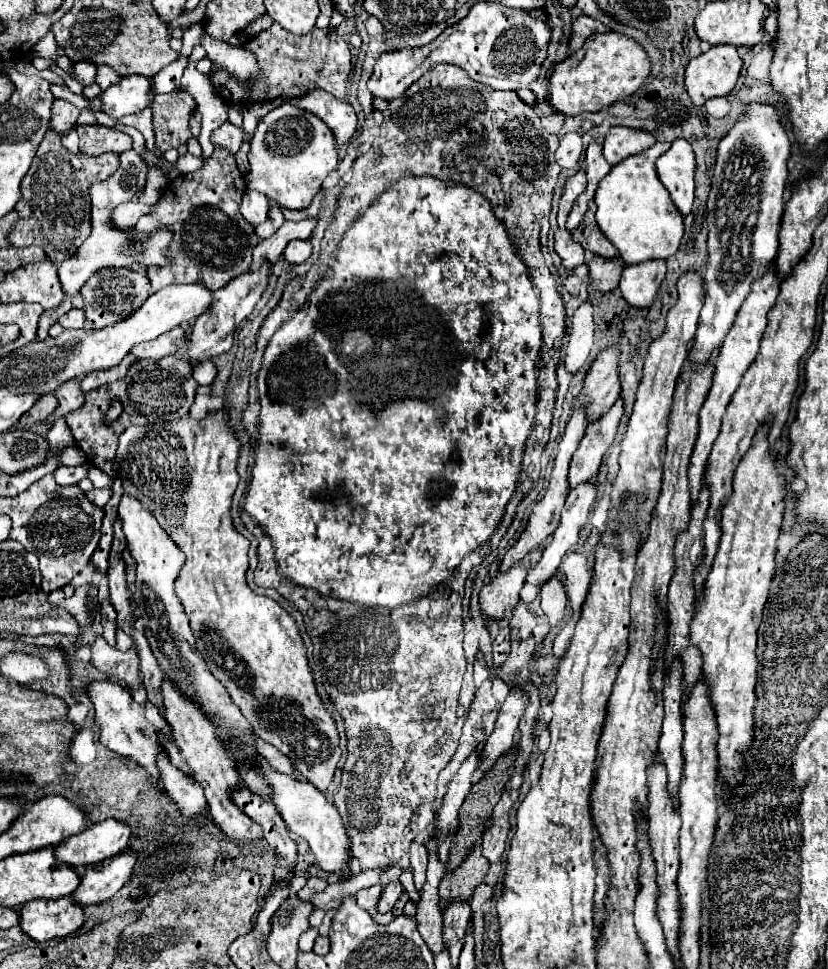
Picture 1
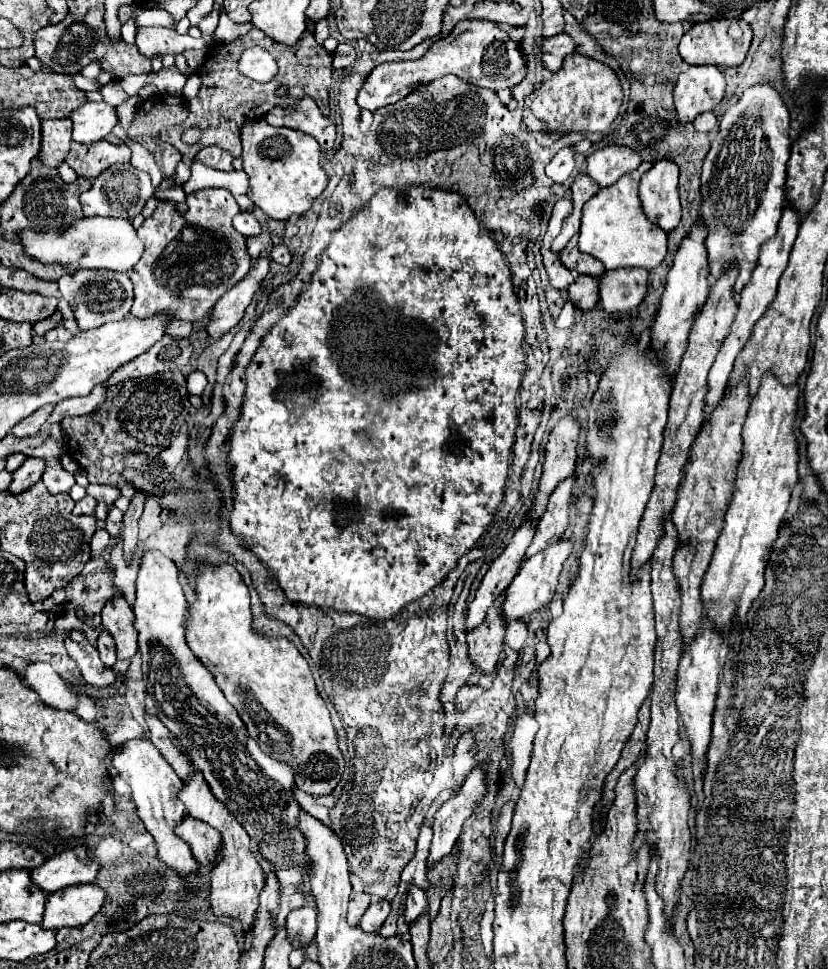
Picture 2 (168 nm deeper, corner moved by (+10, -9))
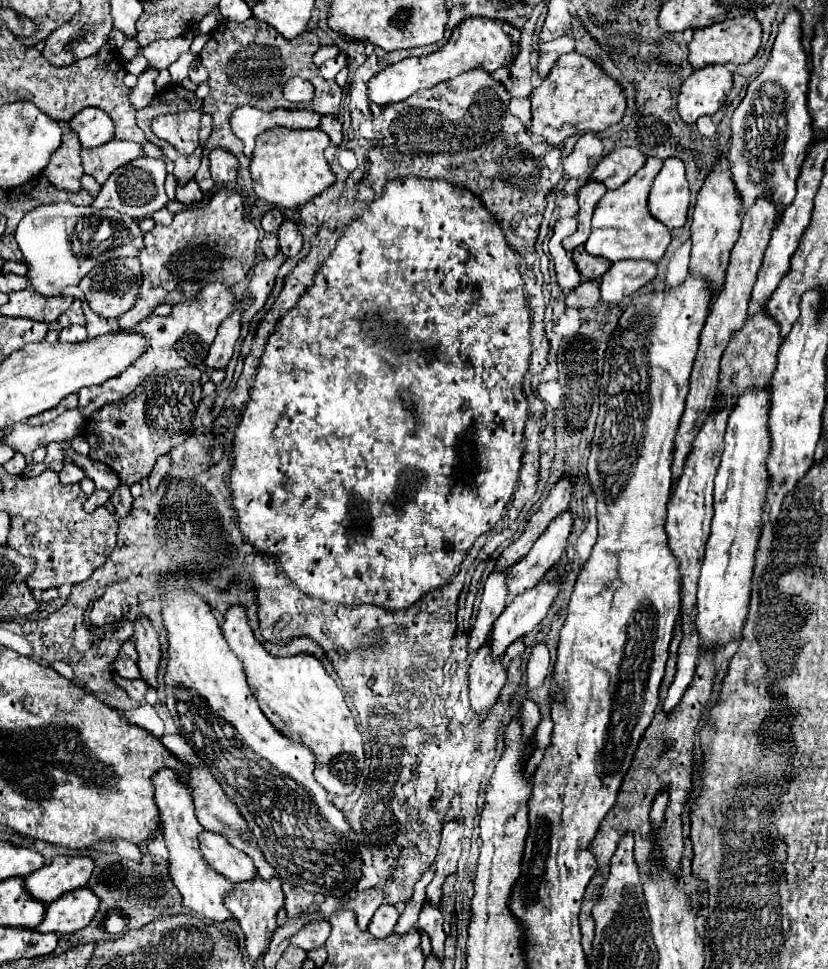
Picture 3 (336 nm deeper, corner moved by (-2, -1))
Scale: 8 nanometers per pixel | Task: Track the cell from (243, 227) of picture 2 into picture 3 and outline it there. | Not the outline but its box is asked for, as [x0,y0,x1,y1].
[262,209,284,231]

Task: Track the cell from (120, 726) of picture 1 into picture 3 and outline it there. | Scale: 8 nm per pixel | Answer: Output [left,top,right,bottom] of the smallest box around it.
[152,767,232,921]

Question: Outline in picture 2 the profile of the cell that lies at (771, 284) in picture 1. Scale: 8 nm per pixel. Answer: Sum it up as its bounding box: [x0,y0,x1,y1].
[704,205,800,419]

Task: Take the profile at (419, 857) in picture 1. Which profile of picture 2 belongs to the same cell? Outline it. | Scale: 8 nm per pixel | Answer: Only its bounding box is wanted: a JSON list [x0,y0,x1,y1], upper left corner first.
[404,887,428,923]

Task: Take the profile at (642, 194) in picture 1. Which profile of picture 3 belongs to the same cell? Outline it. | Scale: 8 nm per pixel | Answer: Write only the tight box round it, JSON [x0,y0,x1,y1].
[586,159,672,263]

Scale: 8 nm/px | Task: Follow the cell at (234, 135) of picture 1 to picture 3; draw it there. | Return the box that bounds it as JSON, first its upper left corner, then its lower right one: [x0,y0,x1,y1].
[210,149,238,185]

